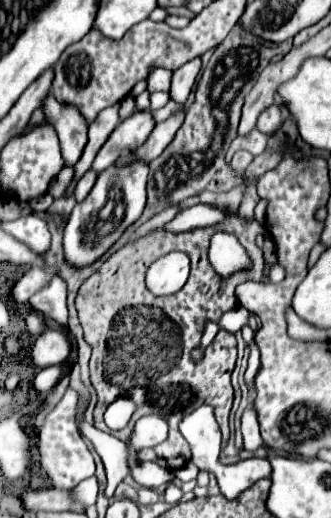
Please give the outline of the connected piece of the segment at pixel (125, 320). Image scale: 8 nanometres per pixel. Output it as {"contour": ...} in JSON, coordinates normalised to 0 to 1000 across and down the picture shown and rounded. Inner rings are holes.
{"contour":[[[695,413],[695,429],[671,436],[628,436],[628,440],[586,440],[550,452],[453,452],[405,471],[381,471],[369,483],[338,490],[242,556],[230,575],[230,595],[242,610],[242,625],[254,633],[254,653],[278,668],[272,691],[272,734],[296,757],[296,780],[284,792],[284,822],[350,842],[381,846],[399,819],[375,830],[332,830],[314,819],[314,795],[326,780],[338,780],[356,764],[387,764],[405,772],[417,795],[508,795],[508,849],[489,857],[435,869],[435,888],[465,888],[483,900],[508,900],[508,907],[550,903],[574,892],[580,873],[562,857],[556,842],[544,838],[544,811],[556,795],[574,788],[598,788],[610,780],[634,780],[653,795],[659,822],[671,830],[671,861],[695,849],[689,803],[707,772],[707,753],[695,741],[695,722],[713,699],[713,653],[689,637],[665,637],[640,664],[622,672],[616,691],[586,703],[574,695],[580,672],[604,664],[616,645],[616,625],[628,618],[659,622],[683,598],[713,595],[719,579],[707,568],[713,541],[671,537],[653,529],[640,510],[628,506],[628,475],[634,459],[653,448],[695,448],[707,452],[725,471],[743,479],[761,517],[767,517],[767,544],[792,541],[798,521],[798,494],[792,483],[773,475],[773,456],[804,452],[804,442],[776,425],[761,423],[743,432],[725,417]],[[495,479],[550,483],[574,490],[580,502],[580,529],[562,552],[520,568],[520,571],[465,571],[441,556],[441,510],[459,510],[495,490]]]}

